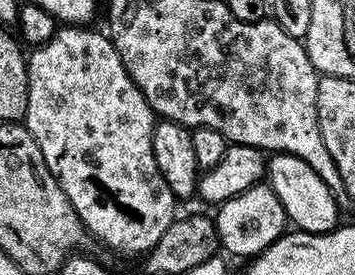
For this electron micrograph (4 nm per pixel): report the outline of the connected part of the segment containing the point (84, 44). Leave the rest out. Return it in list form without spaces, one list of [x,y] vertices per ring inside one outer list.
[[[80,24],[65,25],[63,28],[57,29],[50,41],[42,46],[35,47],[31,51],[32,54],[27,55],[28,103],[26,104],[26,112],[22,122],[28,128],[34,140],[38,142],[47,168],[53,174],[57,184],[61,186],[62,192],[68,197],[74,212],[81,218],[85,231],[91,237],[93,234],[94,237],[101,238],[106,245],[114,250],[126,250],[134,254],[141,253],[140,255],[143,255],[145,252],[154,249],[158,244],[158,240],[162,240],[162,232],[166,232],[166,228],[170,228],[170,224],[176,221],[178,217],[178,211],[176,211],[178,199],[176,195],[170,192],[170,188],[166,184],[166,180],[158,172],[158,164],[154,160],[152,137],[154,136],[154,128],[158,119],[152,113],[146,96],[142,96],[142,92],[126,72],[126,68],[122,64],[122,56],[118,56],[118,52],[107,33],[100,31],[99,34],[96,30],[88,29],[92,28],[85,28]]]

